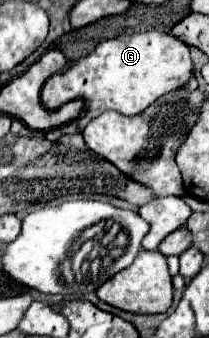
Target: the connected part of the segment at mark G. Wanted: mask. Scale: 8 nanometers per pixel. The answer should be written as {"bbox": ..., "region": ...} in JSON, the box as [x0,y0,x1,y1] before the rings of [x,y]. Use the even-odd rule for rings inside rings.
{"bbox":[41,30,193,142],"region":[[[149,30],[133,36],[121,34],[117,38],[103,40],[97,44],[93,52],[73,62],[67,72],[53,74],[45,82],[41,90],[41,102],[45,104],[45,108],[59,108],[77,98],[81,98],[87,106],[79,118],[59,128],[47,130],[45,138],[55,142],[63,134],[77,134],[105,110],[117,110],[125,116],[141,114],[159,96],[187,84],[191,74],[193,74],[193,62],[189,56],[189,48],[187,44],[179,42],[179,38],[175,38],[173,34]]]}

